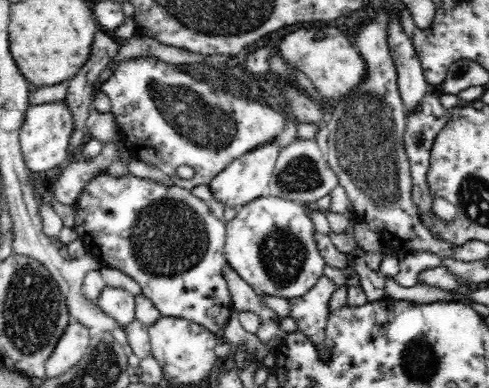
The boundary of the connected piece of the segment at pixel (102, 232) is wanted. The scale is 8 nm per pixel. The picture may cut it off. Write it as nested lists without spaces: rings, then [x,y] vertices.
[[[108,169],[91,177],[80,193],[72,228],[89,255],[137,281],[162,316],[187,319],[213,333],[225,328],[233,310],[223,279],[226,228],[207,202],[177,185],[164,186],[132,173],[117,178]]]

